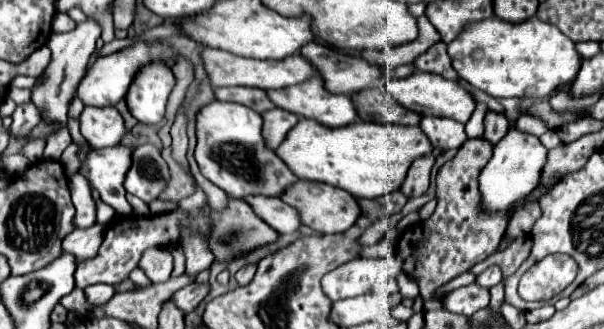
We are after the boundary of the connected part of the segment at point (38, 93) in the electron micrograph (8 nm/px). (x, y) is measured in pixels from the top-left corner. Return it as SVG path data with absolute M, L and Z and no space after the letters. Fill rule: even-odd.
M87 18L87 22L77 24L73 32L63 34L51 34L47 46L51 50L51 62L43 72L43 80L31 88L31 102L37 106L41 118L47 124L67 124L67 108L75 96L75 90L81 82L81 78L87 72L89 58L95 50L95 42L101 36L101 28L95 20Z

